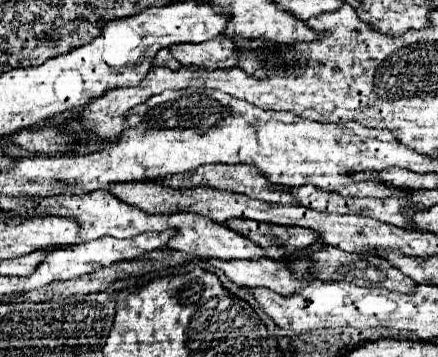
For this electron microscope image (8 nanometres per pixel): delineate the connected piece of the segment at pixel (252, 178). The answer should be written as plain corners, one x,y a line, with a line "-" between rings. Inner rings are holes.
212,163
212,165
202,165
190,173
180,173
174,177
166,177
160,179
164,185
172,185
172,187
194,187
194,185
210,185
210,187
220,187
220,189
230,189
234,193
242,193
248,195
252,199
260,199
260,201
268,201
268,203
280,203
280,205
298,205
296,197
290,193
288,187
282,185
274,185
270,181
266,181
266,175
262,171
258,171
252,165
224,165
224,163

